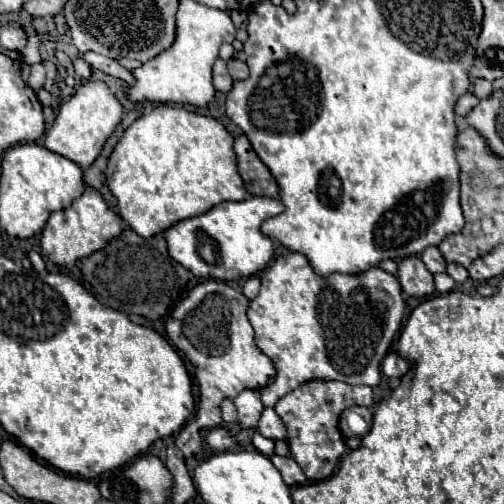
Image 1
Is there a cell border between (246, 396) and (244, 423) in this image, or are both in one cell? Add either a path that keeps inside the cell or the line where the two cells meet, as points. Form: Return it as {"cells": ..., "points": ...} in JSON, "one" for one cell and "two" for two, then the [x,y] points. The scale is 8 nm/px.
{"cells":"one","points":[[253,418]]}

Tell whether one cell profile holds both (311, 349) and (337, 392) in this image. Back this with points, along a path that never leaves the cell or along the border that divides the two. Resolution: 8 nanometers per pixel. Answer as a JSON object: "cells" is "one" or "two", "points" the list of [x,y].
{"cells":"two","points":[[278,400],[283,395],[287,395],[293,389],[303,385],[303,383],[314,381],[315,379],[342,381],[349,385],[370,385],[373,388]]}

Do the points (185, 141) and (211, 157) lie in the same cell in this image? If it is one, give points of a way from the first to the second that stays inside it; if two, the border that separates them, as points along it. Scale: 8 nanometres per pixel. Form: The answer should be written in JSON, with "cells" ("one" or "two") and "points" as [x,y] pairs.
{"cells":"one","points":[[197,152]]}

